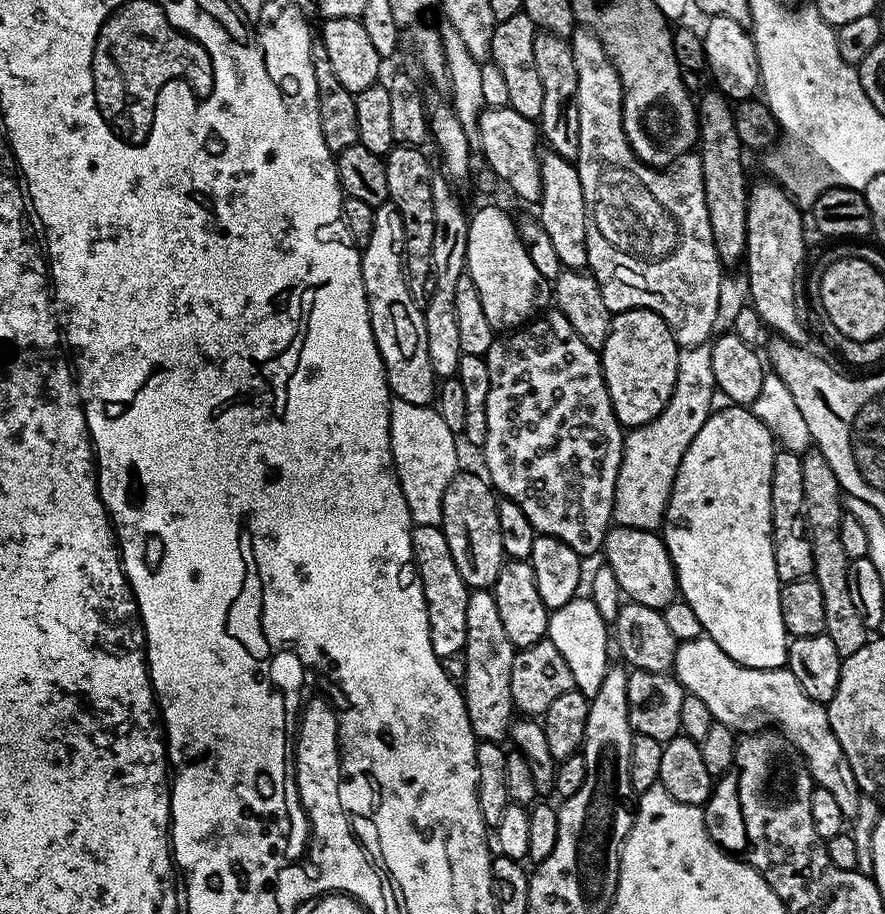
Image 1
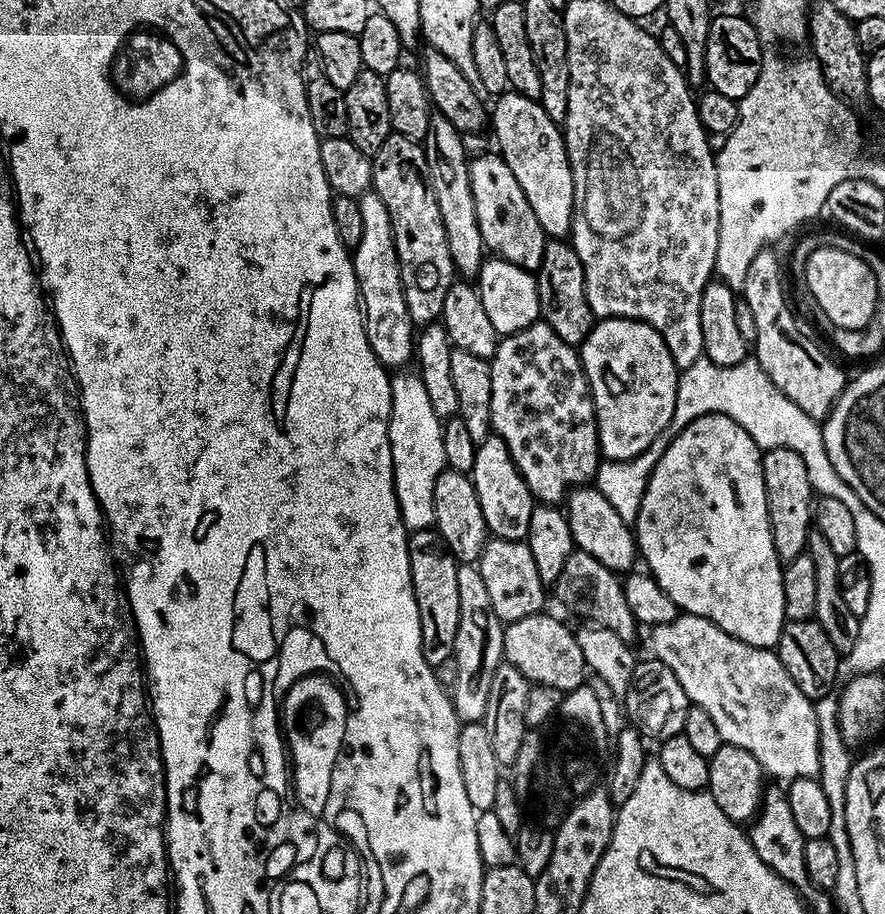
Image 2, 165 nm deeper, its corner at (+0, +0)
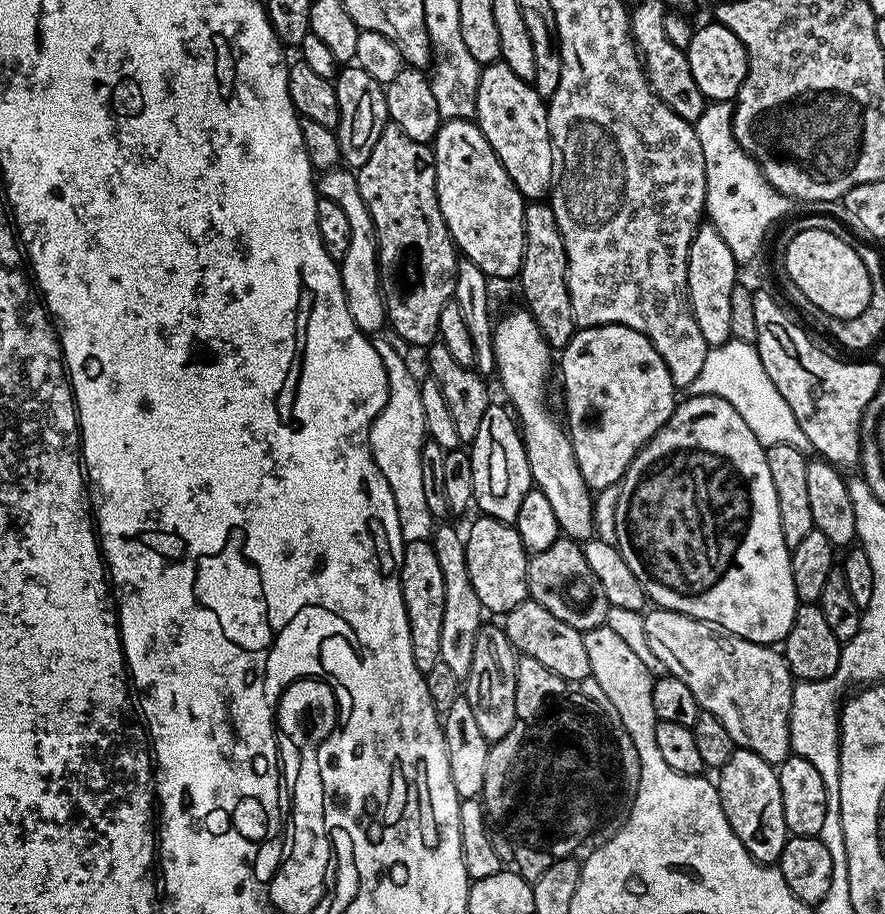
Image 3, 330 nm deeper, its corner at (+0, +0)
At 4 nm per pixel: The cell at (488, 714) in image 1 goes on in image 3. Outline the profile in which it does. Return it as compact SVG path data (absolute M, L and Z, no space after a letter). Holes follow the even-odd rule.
M440 522L435 525L430 537L434 554L438 554L438 566L442 569L442 582L446 586L446 610L442 610L442 650L440 658L450 666L450 671L462 682L467 681L474 662L474 638L478 638L480 625L485 623L486 613L478 594L470 582L470 570L466 570L465 537L460 536L450 525Z

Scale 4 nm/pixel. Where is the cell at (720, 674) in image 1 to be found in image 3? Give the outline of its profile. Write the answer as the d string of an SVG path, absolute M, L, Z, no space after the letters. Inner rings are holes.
M653 607L651 611L648 610L643 613L644 625L646 626L646 642L650 642L650 650L654 650L654 655L665 664L668 675L686 682L687 688L690 689L690 694L694 694L694 698L700 703L701 709L714 714L714 718L718 718L718 722L722 722L722 726L726 726L726 731L730 733L730 738L734 738L737 746L750 749L751 752L762 757L767 764L773 766L779 766L782 761L788 759L792 752L792 743L790 742L790 714L788 711L790 710L794 677L783 655L775 647L766 644L755 644L741 636L731 636L730 633L717 628L715 624L711 624L705 620L696 620L692 616L683 616L681 612L671 612L665 608L658 607Z

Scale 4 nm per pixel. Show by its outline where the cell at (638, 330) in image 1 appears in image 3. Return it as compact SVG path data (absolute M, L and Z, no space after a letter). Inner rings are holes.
M599 324L577 330L559 356L560 376L564 379L564 408L568 411L566 431L574 446L578 470L589 489L619 485L642 445L670 419L676 409L678 389L672 383L670 370L646 334L621 324Z

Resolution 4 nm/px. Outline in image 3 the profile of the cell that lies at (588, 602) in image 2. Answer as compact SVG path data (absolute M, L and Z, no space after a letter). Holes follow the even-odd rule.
M561 538L547 550L531 553L528 557L528 595L534 602L546 606L554 618L586 633L607 621L609 602L602 582L590 570L581 541Z

